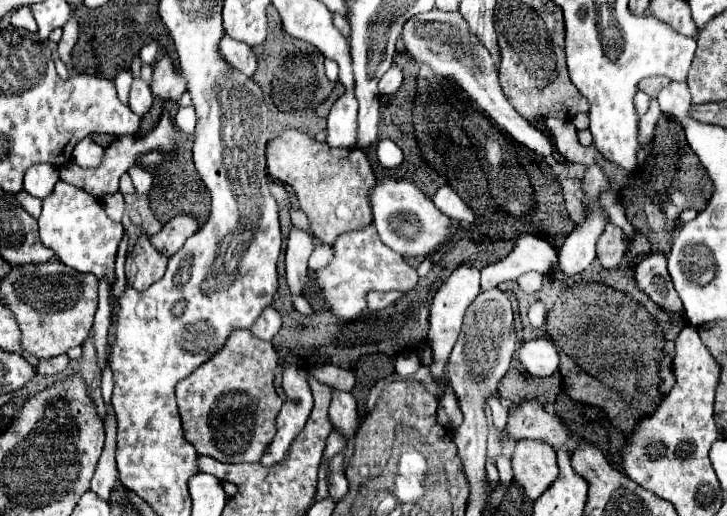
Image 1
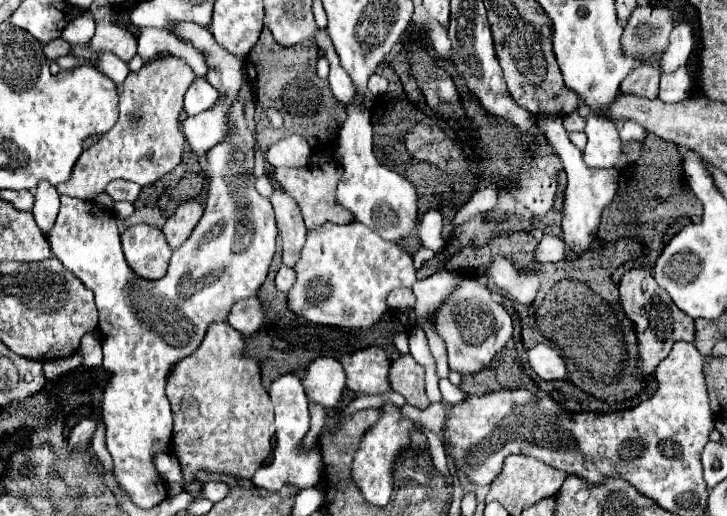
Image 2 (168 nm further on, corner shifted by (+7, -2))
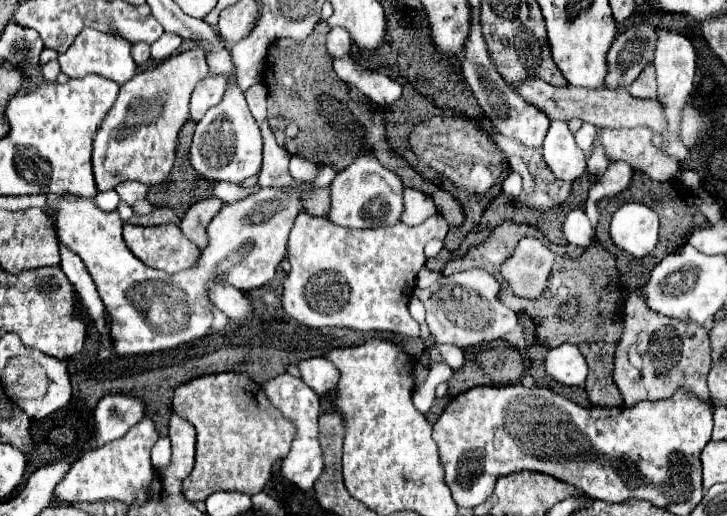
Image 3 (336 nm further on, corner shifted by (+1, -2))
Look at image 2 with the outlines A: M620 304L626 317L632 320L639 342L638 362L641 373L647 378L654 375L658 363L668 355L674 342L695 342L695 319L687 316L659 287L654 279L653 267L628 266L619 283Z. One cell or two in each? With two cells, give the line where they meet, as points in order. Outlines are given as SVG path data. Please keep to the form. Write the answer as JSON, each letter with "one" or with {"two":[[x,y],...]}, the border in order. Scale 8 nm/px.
{"A":"one"}

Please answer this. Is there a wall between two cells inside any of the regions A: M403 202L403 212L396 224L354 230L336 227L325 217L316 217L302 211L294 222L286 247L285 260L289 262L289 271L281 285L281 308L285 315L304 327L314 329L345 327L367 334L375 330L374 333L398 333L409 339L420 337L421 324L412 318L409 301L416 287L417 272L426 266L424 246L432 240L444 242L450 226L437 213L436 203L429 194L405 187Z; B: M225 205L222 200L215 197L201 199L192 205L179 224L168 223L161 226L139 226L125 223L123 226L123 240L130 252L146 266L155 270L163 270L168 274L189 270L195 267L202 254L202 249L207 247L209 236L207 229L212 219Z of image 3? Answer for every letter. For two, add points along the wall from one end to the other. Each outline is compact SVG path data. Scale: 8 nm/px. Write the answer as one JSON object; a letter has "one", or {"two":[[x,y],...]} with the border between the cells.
{"A":{"two":[[436,214],[417,225],[407,225],[400,221]]},"B":{"two":[[179,224],[181,231],[201,249]]}}

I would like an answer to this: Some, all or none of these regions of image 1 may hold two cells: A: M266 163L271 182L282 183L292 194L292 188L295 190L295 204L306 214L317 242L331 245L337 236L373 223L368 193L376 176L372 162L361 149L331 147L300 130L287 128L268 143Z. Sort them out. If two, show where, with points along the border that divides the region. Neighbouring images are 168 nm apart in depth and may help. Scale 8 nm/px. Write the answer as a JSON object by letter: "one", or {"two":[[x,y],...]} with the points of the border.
{"A":"one"}

